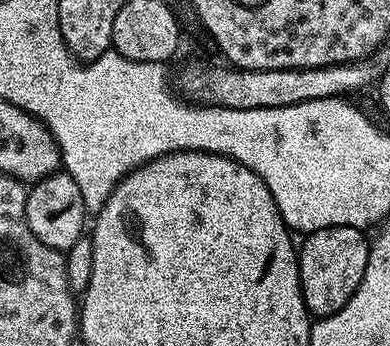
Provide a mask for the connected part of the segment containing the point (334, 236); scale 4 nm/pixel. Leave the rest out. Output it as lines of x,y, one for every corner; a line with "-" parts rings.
333,226
314,230
301,239
298,275
307,314
315,319
327,318
340,312
340,308
352,300
352,292
356,292
360,280
364,280
364,268
368,268
370,242
366,236
351,226

